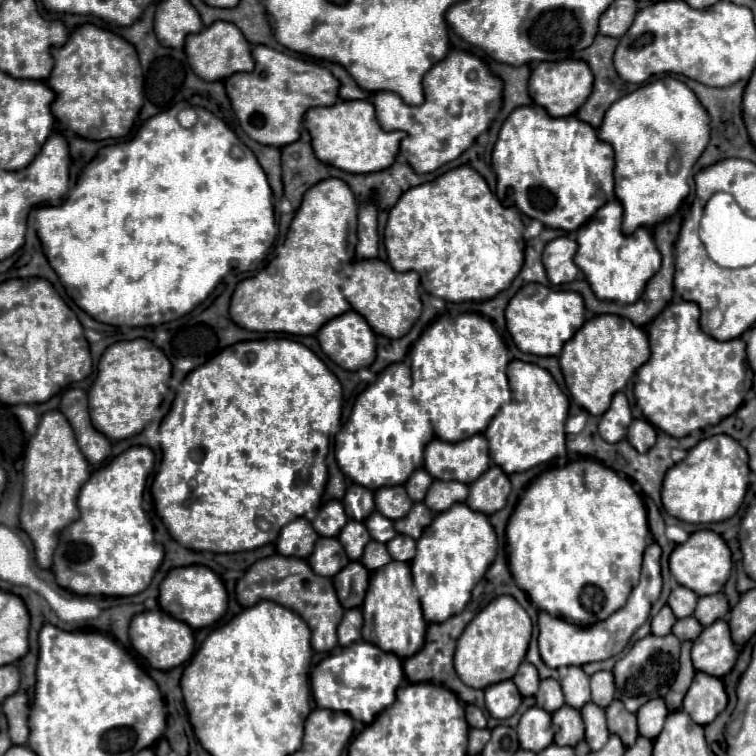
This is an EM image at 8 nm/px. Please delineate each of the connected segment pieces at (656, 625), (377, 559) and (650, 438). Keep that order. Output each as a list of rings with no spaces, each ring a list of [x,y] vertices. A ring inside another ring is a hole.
[[[665,605],[653,619],[651,619],[651,633],[653,635],[669,635],[671,629],[673,629],[673,623],[675,623],[675,615],[671,611],[669,605]]]
[[[377,541],[367,543],[365,553],[361,557],[361,563],[365,563],[365,567],[369,571],[375,571],[377,567],[383,567],[389,561],[391,561],[391,555],[387,553],[387,547],[383,543],[377,543]]]
[[[635,419],[627,431],[627,441],[639,451],[639,453],[647,453],[657,439],[657,431],[649,421],[643,419]]]

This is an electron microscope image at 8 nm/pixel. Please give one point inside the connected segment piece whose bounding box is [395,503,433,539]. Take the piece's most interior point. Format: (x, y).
(419, 517)

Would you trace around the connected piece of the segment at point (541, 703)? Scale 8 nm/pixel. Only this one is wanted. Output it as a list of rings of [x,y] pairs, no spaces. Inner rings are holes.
[[[543,679],[535,699],[537,699],[537,707],[541,707],[543,711],[549,711],[549,713],[553,713],[553,711],[557,711],[557,707],[565,705],[561,685],[555,679]]]

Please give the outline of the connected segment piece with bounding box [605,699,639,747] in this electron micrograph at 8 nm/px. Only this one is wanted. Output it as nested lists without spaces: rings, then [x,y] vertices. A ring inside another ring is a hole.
[[[617,699],[605,711],[607,711],[607,727],[609,727],[609,731],[619,735],[625,747],[633,747],[635,739],[639,737],[635,715],[625,711],[623,703],[617,701]]]

